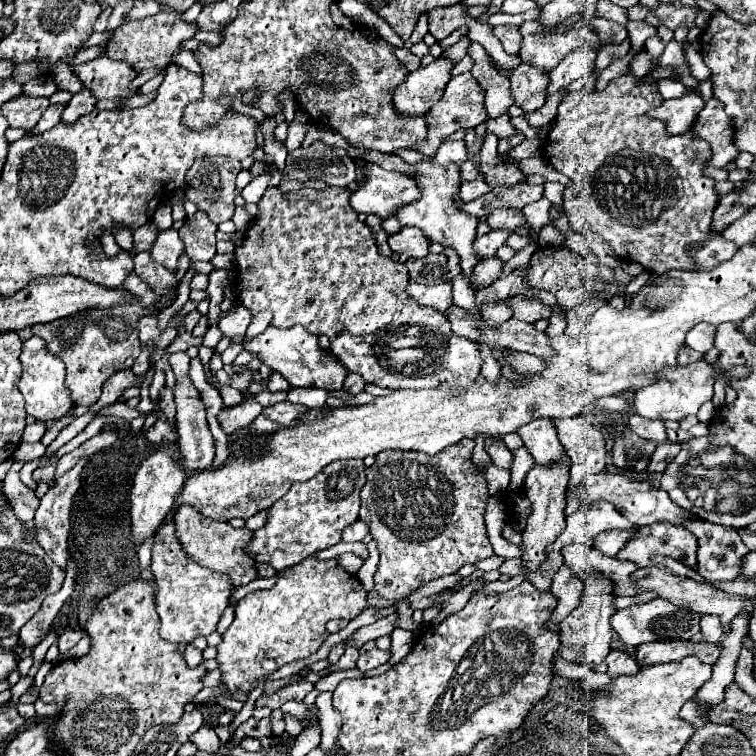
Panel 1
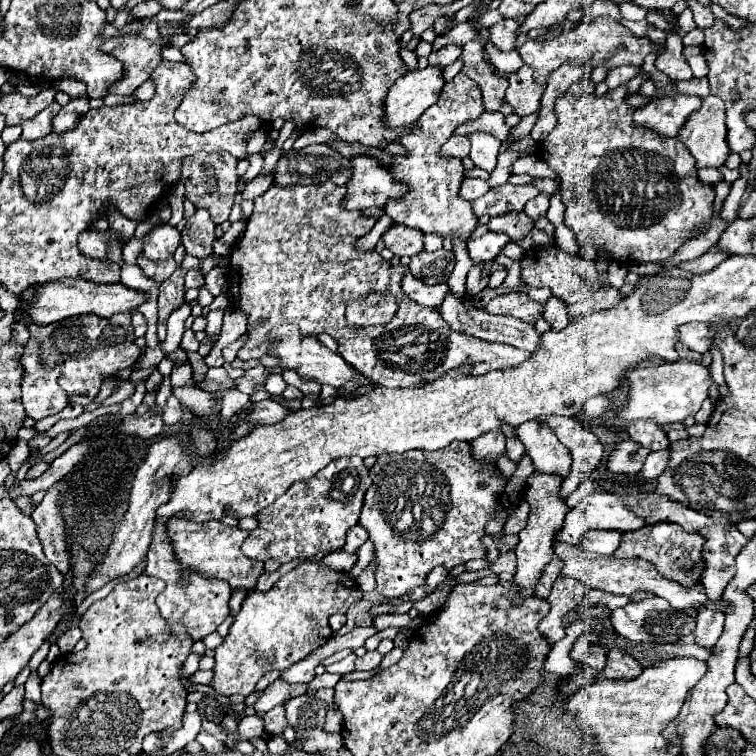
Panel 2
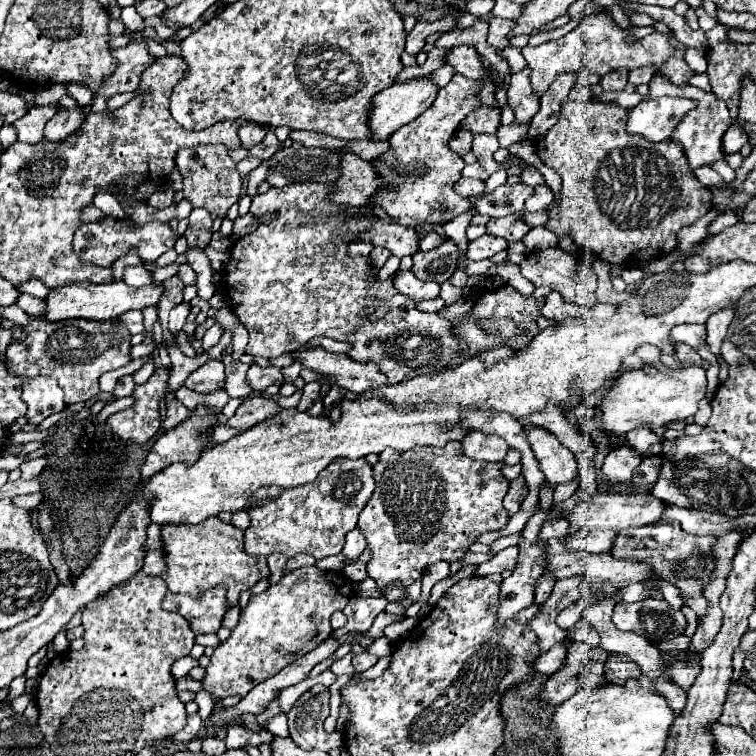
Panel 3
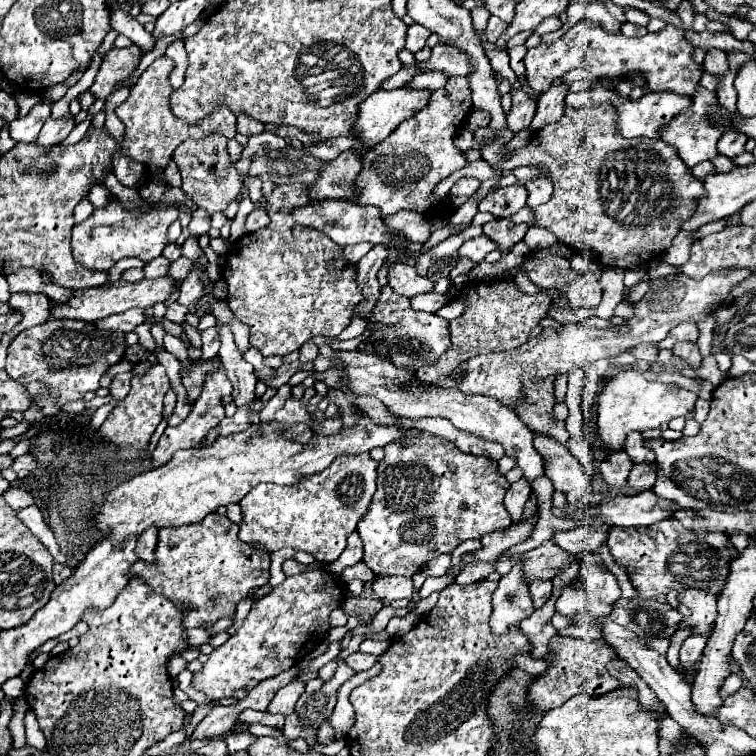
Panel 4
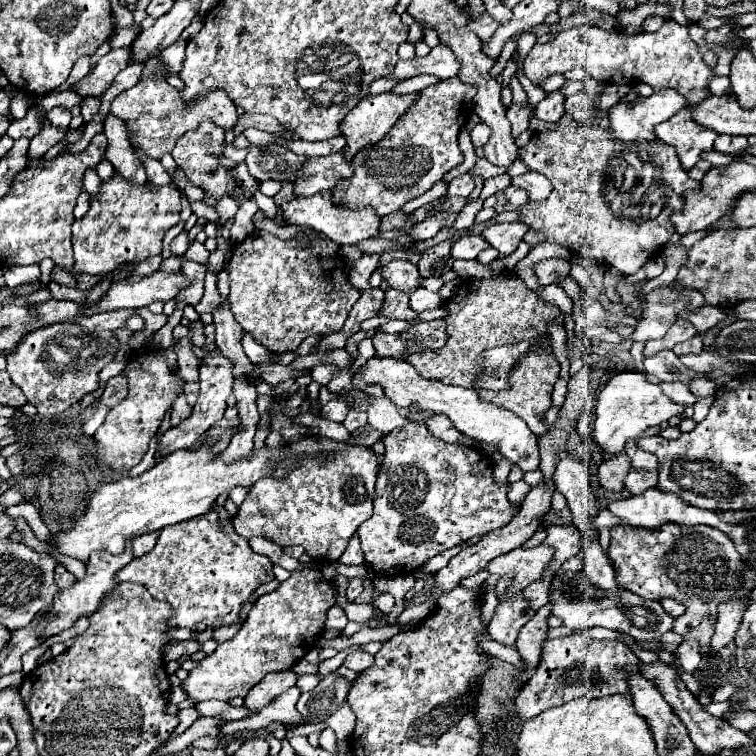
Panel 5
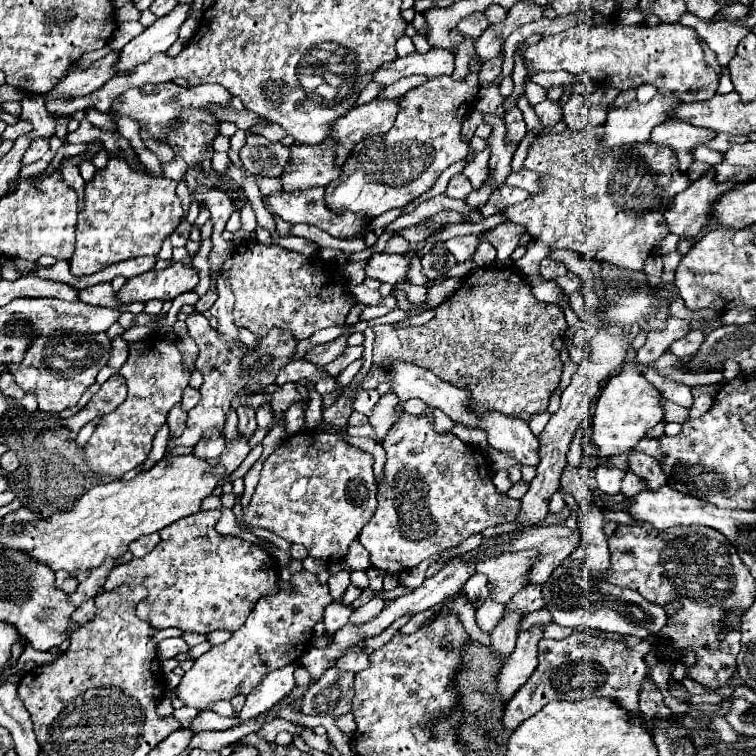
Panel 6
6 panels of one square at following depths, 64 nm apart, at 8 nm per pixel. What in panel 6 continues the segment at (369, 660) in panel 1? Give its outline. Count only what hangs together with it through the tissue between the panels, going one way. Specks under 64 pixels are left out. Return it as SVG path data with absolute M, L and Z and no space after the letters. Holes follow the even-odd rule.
M348 652L342 658L338 658L338 662L336 662L338 668L348 670L348 672L354 672L354 674L360 672L360 670L364 670L368 664L370 664L368 662L368 656L362 654L362 652Z

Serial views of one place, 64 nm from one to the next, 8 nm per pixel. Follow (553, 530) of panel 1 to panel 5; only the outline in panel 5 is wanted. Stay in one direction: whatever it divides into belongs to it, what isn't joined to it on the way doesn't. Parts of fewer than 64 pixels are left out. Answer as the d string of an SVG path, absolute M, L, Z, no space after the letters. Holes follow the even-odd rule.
M500 578L498 586L496 586L496 594L498 594L498 608L496 614L488 626L488 634L504 644L504 646L514 646L514 640L518 638L520 628L534 616L534 610L528 608L528 604L522 600L520 594L514 596L506 596L506 586L510 584L510 578Z

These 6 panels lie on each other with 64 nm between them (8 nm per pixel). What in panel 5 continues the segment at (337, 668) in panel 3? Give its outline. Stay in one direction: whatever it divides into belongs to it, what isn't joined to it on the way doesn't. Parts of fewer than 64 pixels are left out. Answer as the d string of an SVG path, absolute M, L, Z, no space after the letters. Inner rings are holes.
M340 666L336 672L322 676L314 690L302 692L298 700L298 712L304 716L307 724L319 723L334 714L348 702L356 674L346 666Z

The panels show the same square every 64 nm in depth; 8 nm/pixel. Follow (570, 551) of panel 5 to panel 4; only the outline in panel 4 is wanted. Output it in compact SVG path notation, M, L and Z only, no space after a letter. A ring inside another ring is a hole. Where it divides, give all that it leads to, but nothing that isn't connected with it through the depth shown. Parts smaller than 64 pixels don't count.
M576 526L572 530L560 532L556 530L552 542L564 548L570 556L580 556L588 552L598 552L600 544L608 538L608 528L592 528L592 526Z

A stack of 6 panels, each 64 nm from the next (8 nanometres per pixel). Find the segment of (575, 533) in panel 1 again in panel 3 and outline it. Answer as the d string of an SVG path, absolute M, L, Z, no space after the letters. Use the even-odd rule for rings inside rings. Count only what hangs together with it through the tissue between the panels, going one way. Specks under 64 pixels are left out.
M594 494L588 502L578 502L574 512L568 516L570 534L580 528L610 528L610 530L626 530L634 526L644 526L658 522L666 510L666 502L652 494Z

